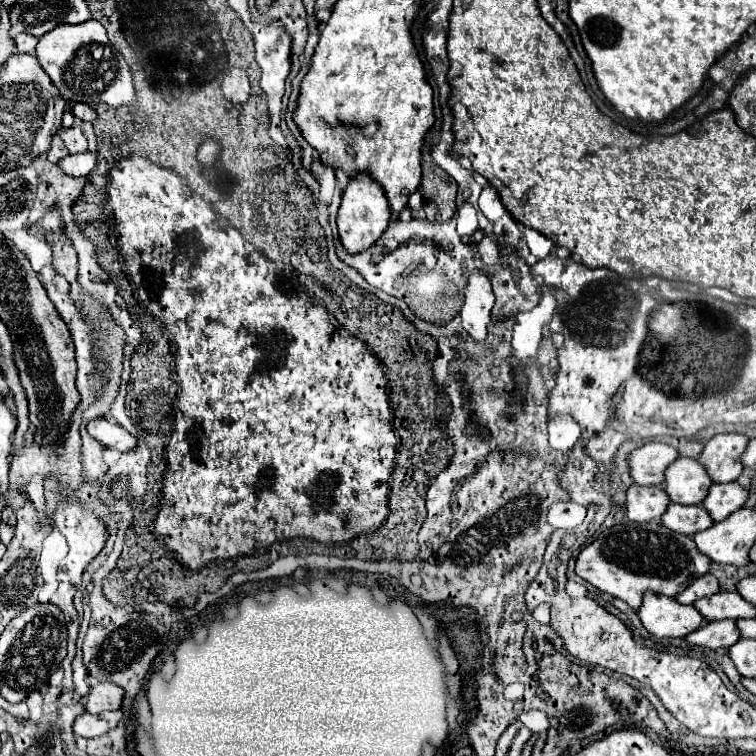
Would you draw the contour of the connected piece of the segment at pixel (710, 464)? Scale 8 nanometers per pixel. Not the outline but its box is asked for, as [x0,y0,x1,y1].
[699,433,749,483]

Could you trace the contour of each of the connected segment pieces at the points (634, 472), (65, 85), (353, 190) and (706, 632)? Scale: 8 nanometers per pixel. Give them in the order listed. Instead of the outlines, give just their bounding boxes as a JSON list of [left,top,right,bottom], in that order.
[[629,443,679,485],[37,19,141,117],[337,173,391,253],[685,619,741,649]]

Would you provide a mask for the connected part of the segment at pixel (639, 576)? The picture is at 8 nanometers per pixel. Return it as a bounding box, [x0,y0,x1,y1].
[575,521,711,611]

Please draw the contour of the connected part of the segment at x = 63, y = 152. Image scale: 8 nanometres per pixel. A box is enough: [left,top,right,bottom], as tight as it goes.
[47,135,69,163]

